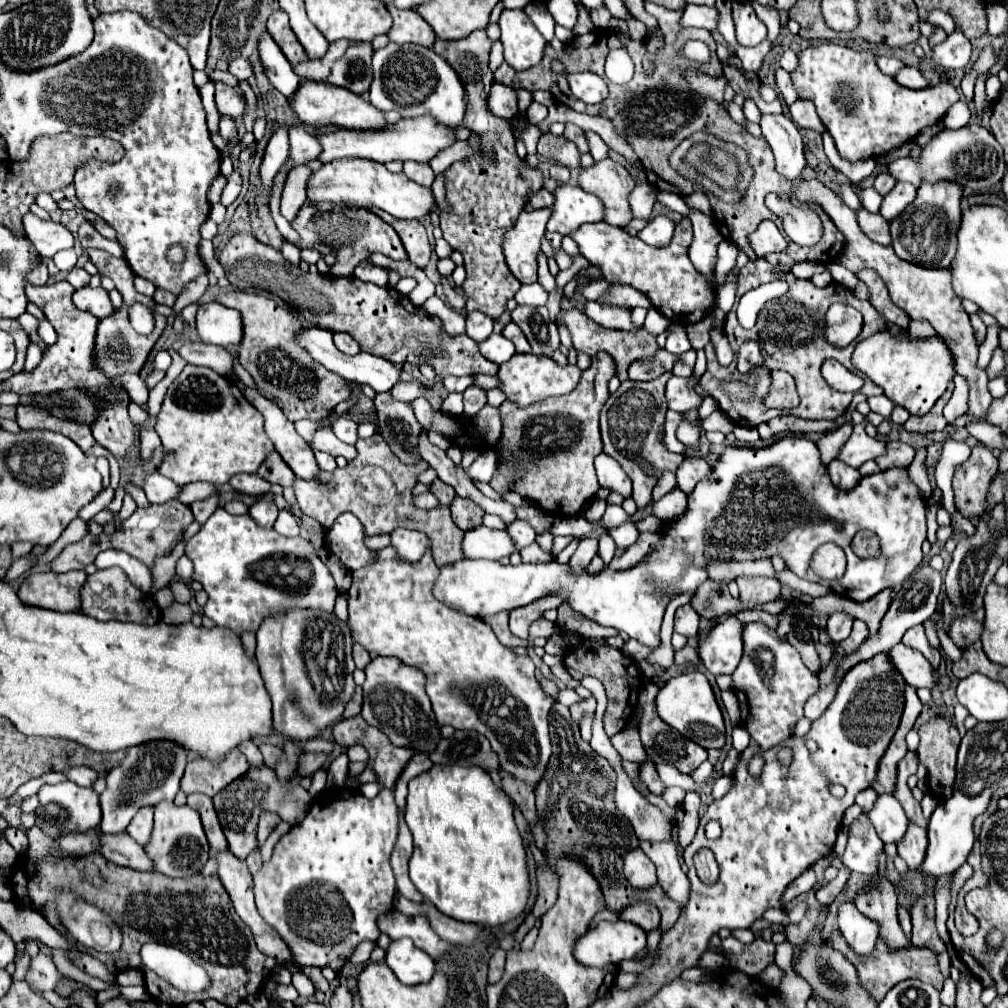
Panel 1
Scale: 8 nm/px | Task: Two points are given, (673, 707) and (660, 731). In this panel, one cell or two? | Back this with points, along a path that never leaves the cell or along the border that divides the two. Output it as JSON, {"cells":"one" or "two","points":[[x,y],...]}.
{"cells":"two","points":[[656,708],[658,716],[668,726],[671,726],[677,733],[682,734],[688,740],[692,740],[692,742],[699,744],[707,750]]}

